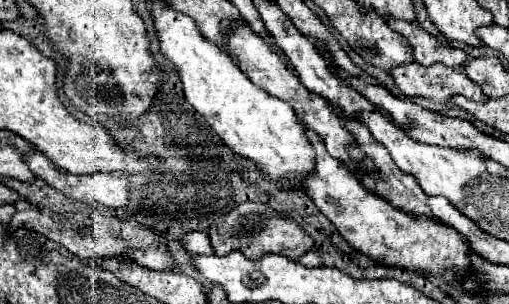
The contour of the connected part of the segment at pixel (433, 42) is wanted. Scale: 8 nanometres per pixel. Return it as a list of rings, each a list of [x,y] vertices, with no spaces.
[[[387,18],[387,24],[409,40],[409,44],[415,50],[415,60],[421,66],[433,66],[433,64],[463,66],[469,60],[469,56],[461,48],[439,44],[435,36],[431,36],[417,24],[411,24],[407,20],[395,20],[395,18]]]

